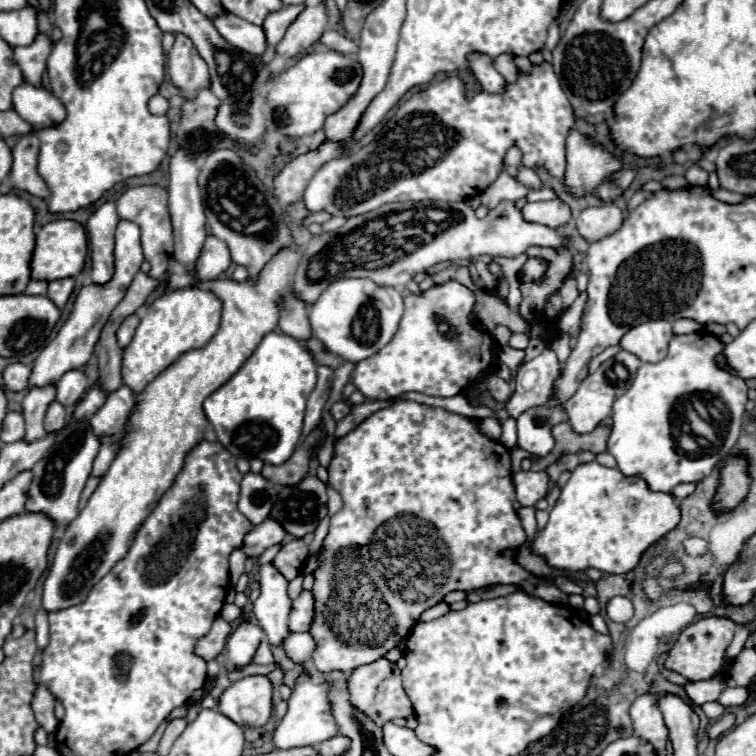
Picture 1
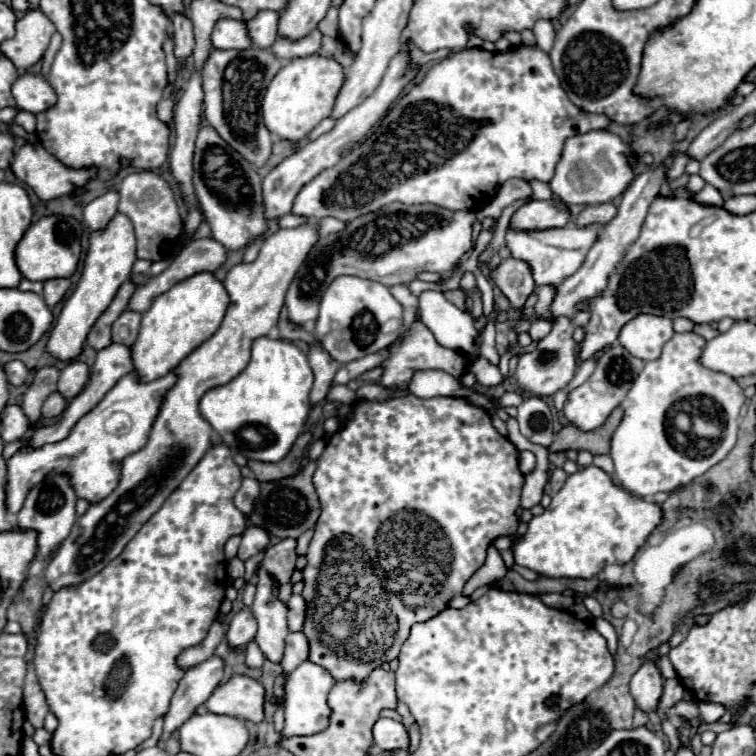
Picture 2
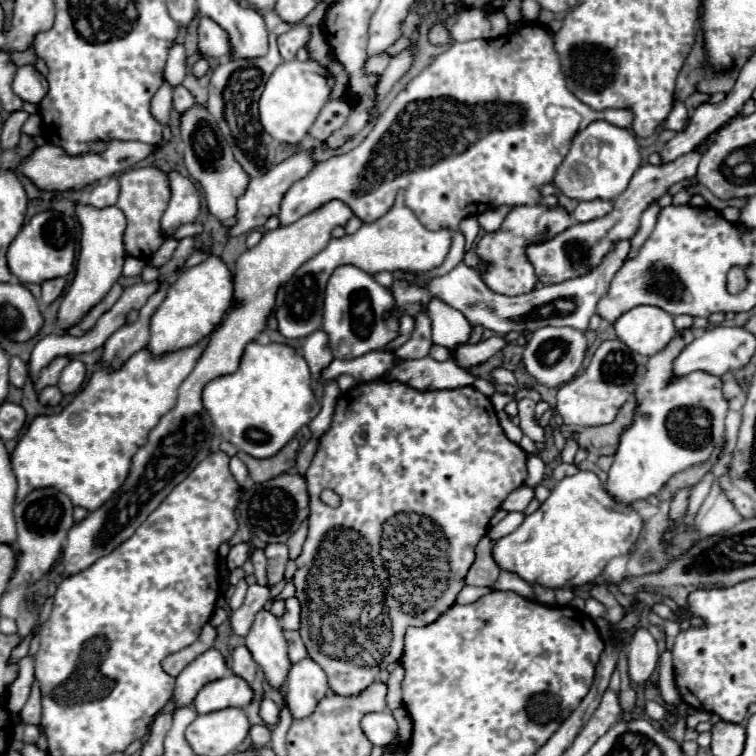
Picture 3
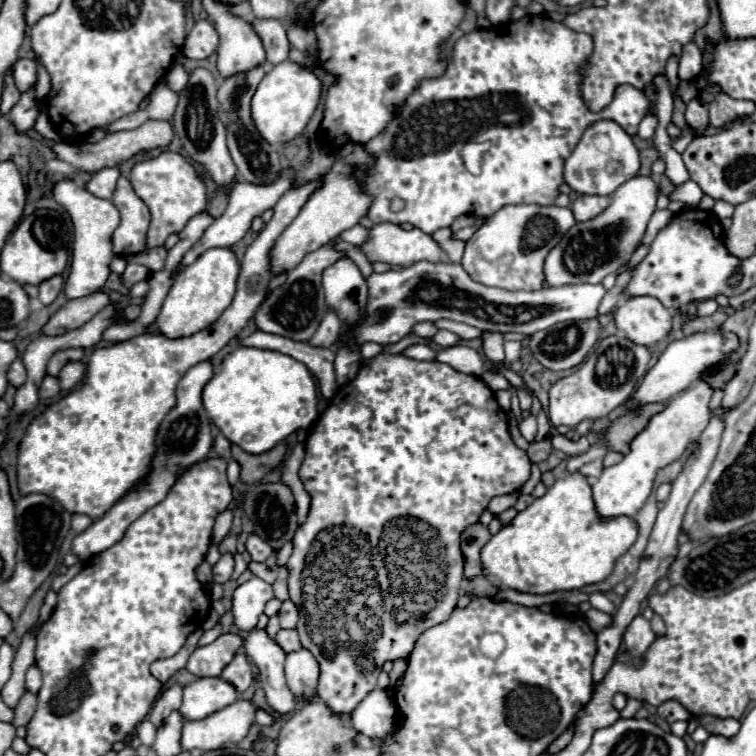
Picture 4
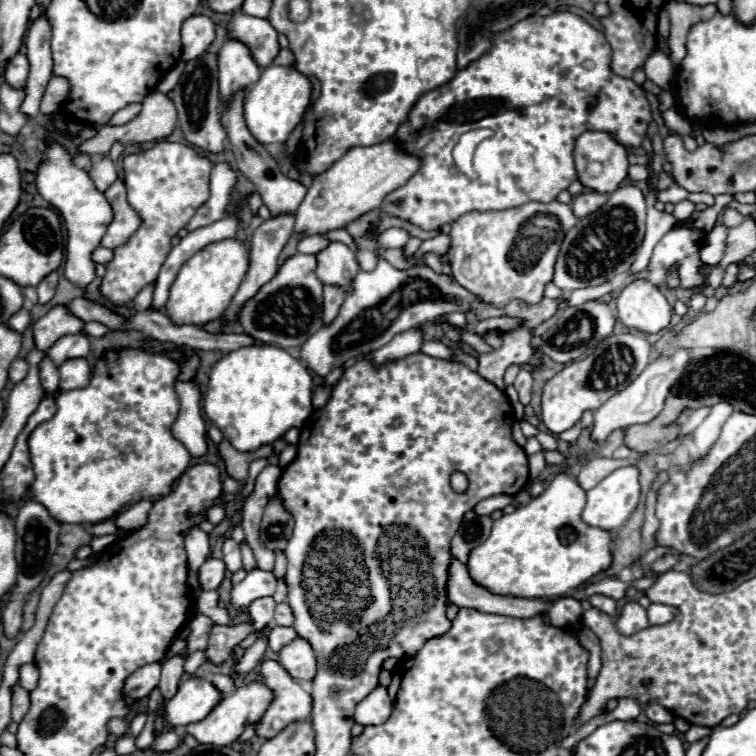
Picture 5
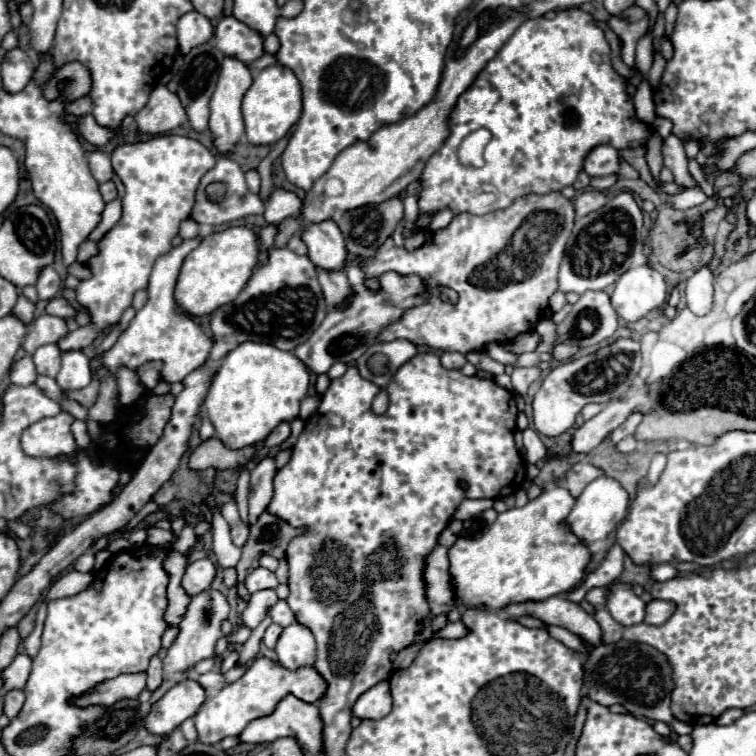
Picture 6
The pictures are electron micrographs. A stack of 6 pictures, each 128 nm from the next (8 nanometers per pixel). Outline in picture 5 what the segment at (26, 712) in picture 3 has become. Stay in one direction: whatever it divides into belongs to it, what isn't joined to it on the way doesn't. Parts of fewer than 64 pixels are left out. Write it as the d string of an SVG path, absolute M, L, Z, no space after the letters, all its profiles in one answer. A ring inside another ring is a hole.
M14 686L14 698L12 698L12 720L20 722L30 708L30 692L22 686Z

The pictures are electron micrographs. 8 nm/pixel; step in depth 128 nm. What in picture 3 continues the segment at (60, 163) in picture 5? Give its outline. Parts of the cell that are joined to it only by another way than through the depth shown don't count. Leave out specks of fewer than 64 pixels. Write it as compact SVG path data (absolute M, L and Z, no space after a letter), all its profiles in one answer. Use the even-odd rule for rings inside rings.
M76 206L76 214L82 226L82 242L80 242L80 258L76 266L76 276L68 288L68 292L62 298L60 310L58 310L58 330L64 334L64 328L72 328L72 324L78 324L116 284L116 280L122 276L122 266L126 260L124 252L124 212L120 212L116 206L96 210L92 206Z

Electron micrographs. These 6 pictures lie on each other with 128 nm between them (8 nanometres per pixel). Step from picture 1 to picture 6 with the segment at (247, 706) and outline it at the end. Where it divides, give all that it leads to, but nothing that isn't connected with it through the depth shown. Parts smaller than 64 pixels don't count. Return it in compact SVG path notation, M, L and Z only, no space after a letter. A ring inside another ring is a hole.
M184 680L172 686L146 718L146 728L152 734L170 734L184 720L192 718L206 700L204 688L196 680Z

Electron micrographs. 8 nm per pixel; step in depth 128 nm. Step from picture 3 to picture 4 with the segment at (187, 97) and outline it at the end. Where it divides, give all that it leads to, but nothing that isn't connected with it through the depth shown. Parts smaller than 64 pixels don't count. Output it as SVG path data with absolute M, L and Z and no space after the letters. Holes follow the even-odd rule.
M174 64L170 68L170 72L166 74L166 80L168 80L168 86L174 90L174 92L182 92L184 90L184 84L188 84L188 74L186 70L182 68L182 64Z

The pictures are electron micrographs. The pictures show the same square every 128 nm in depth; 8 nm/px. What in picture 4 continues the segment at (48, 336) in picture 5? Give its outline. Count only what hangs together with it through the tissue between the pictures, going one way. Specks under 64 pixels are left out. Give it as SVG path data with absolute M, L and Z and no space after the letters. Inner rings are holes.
M94 292L86 298L78 300L68 300L44 326L44 334L48 336L58 336L68 330L76 330L84 326L96 312L106 308L110 304L110 298L106 292Z

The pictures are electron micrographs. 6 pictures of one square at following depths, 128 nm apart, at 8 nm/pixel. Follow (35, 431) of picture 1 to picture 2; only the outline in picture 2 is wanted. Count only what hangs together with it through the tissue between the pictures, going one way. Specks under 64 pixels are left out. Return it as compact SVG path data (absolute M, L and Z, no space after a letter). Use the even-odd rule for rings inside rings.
M46 366L46 368L40 368L34 376L34 382L28 386L26 394L24 394L24 400L22 400L22 410L24 414L28 416L30 420L30 428L34 428L40 418L42 418L42 404L44 400L56 392L56 382L58 382L58 368L54 366Z

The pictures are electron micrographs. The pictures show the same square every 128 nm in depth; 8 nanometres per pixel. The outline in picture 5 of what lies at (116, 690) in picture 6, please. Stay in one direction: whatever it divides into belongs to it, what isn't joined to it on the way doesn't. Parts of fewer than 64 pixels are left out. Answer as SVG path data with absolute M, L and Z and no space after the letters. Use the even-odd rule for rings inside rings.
M152 662L152 664L146 664L142 668L138 668L128 680L126 680L126 686L124 686L124 692L126 692L126 700L128 704L148 696L160 682L160 668L164 664L162 662Z

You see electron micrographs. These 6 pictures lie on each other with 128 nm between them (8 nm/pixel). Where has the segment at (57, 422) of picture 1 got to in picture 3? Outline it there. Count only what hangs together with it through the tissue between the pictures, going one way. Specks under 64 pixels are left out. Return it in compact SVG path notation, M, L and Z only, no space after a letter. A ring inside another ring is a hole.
M48 386L38 394L38 400L42 406L58 406L62 400L62 392L56 386Z

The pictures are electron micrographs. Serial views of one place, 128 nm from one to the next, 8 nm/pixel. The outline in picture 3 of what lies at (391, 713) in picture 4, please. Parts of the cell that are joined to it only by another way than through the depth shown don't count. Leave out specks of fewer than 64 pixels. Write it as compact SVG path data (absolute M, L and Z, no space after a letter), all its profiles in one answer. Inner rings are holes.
M382 710L382 712L374 712L374 714L366 714L362 718L362 730L368 736L368 740L374 746L388 746L394 744L398 738L398 730L396 730L396 720L390 714L390 710Z

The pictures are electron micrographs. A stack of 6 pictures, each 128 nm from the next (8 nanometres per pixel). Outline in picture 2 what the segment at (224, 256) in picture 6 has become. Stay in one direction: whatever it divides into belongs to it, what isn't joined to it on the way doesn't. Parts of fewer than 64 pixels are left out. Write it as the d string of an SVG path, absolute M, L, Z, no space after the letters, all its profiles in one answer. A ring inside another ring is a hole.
M196 274L158 296L142 316L140 334L132 346L132 364L140 382L152 382L174 370L194 348L220 326L228 308L228 294L214 274Z

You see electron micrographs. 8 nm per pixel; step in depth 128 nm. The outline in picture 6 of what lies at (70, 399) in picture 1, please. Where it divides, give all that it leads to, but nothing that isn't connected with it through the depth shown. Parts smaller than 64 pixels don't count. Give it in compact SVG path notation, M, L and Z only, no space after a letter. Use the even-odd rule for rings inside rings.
M84 352L62 354L62 368L56 376L56 382L62 390L80 390L92 382L90 360L84 356Z

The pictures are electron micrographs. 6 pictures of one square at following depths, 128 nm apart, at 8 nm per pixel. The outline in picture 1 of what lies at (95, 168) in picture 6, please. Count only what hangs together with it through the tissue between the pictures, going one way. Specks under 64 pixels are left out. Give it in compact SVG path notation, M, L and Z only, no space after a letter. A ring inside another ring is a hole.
M106 202L90 216L86 224L92 250L92 284L108 284L108 280L112 280L112 248L118 222L120 218L116 214L116 204Z

